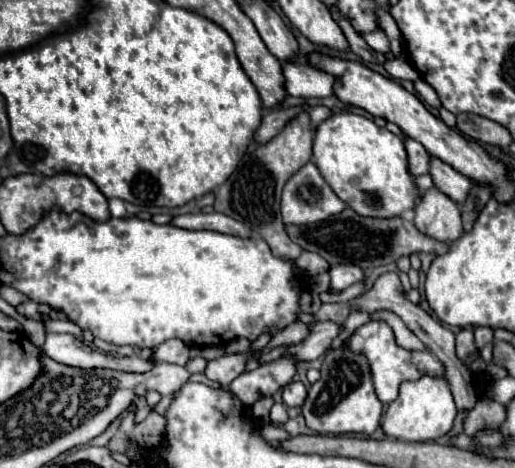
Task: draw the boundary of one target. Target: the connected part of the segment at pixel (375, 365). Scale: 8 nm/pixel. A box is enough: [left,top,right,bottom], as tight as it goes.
[348,321,446,403]

